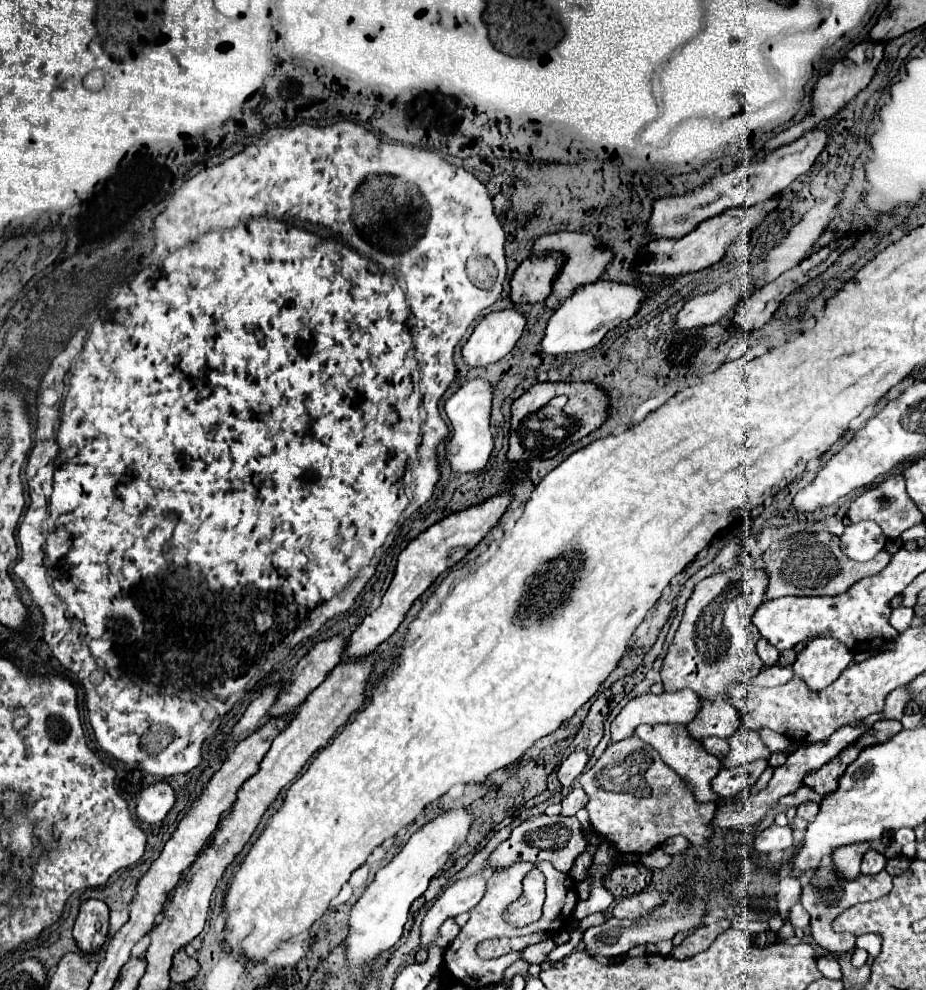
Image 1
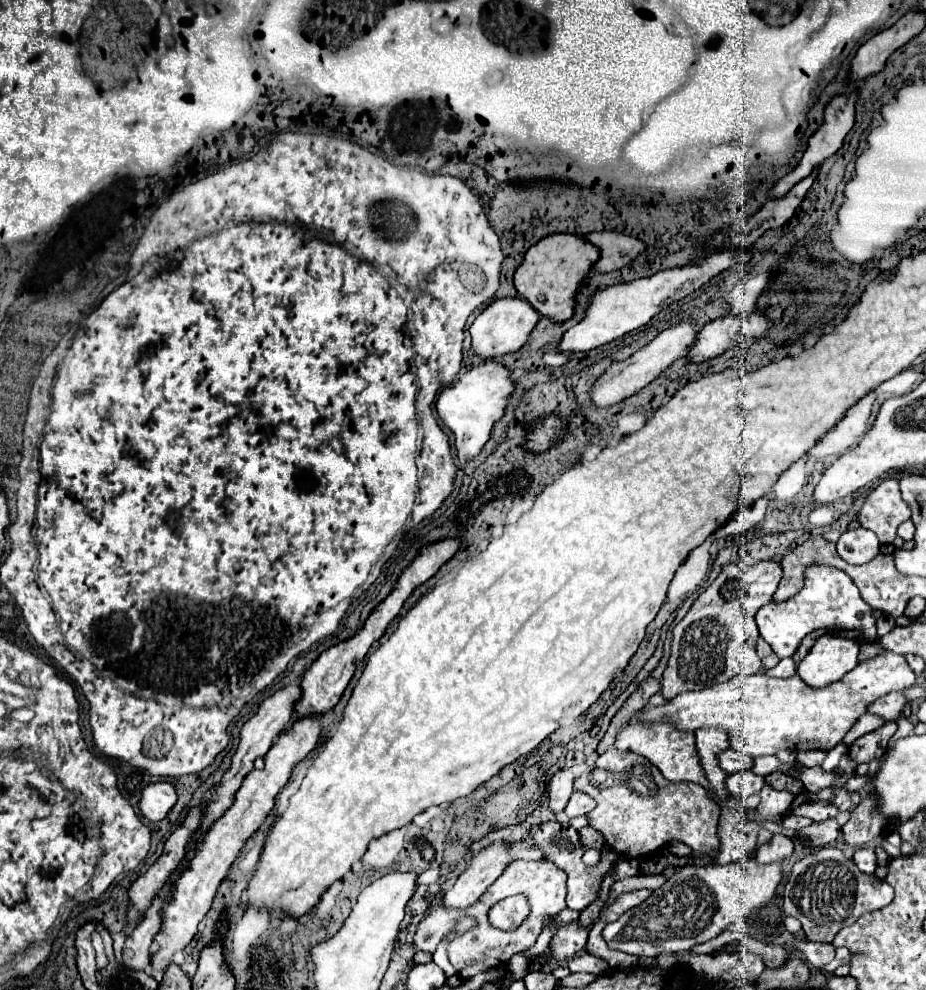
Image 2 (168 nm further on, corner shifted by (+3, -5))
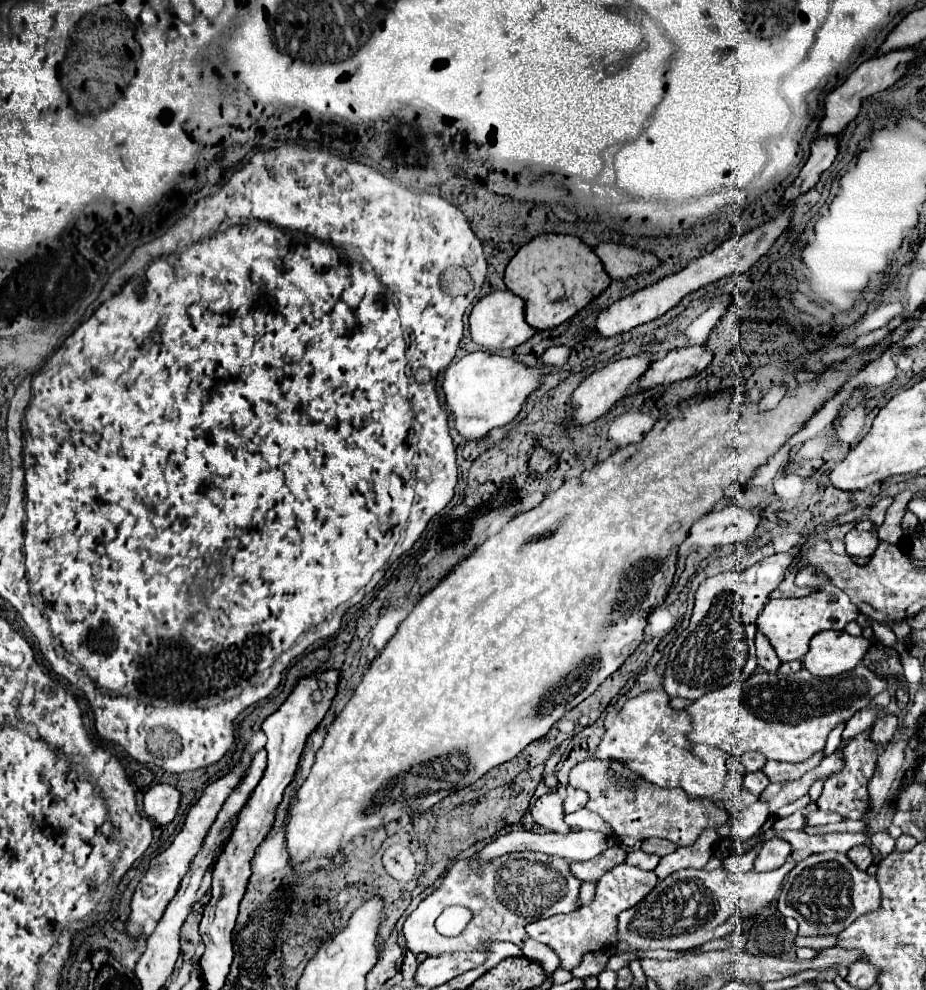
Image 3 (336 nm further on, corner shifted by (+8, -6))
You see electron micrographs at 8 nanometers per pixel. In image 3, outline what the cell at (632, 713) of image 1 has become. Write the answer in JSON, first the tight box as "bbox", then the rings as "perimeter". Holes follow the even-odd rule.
{"bbox":[686,663,886,763],"perimeter":[[[864,663],[834,677],[814,677],[806,669],[800,669],[796,675],[758,671],[746,683],[710,691],[686,709],[694,723],[690,741],[718,747],[734,757],[758,751],[766,759],[800,763],[822,751],[828,733],[838,723],[848,721],[858,709],[864,709],[884,689],[886,679],[874,675]]]}

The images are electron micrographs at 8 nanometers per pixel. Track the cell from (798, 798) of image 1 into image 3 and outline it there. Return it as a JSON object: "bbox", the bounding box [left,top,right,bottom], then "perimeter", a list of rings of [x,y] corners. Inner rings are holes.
{"bbox":[808,811,844,825],"perimeter":[[[812,811],[808,815],[808,825],[828,825],[828,823],[838,823],[844,817],[838,817],[838,813],[826,813],[826,811]]]}

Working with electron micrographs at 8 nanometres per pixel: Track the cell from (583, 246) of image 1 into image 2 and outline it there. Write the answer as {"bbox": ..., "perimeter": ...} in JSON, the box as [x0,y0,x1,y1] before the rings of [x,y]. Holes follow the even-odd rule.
{"bbox":[585,232,645,272],"perimeter":[[[591,232],[585,238],[591,240],[591,244],[595,244],[601,252],[595,266],[591,266],[593,272],[619,270],[645,250],[645,244],[641,240],[619,232]]]}

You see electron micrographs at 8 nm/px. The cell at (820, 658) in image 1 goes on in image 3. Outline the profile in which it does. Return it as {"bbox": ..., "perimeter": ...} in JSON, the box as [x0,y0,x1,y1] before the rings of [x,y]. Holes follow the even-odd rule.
{"bbox":[804,631,870,677],"perimeter":[[[846,631],[818,633],[810,641],[810,651],[804,657],[804,667],[816,677],[832,677],[854,669],[866,655],[870,641],[854,637]]]}

